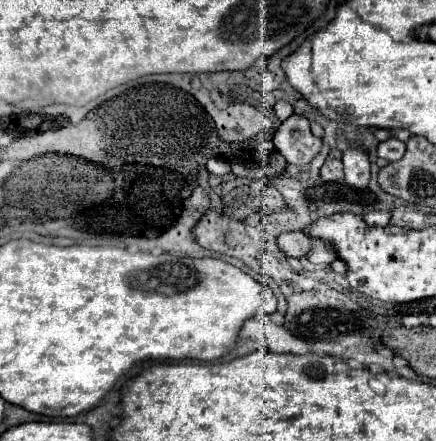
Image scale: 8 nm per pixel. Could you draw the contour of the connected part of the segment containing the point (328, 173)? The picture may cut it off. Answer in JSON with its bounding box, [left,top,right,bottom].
[320,150,344,182]

